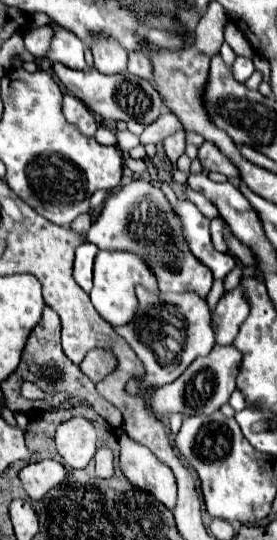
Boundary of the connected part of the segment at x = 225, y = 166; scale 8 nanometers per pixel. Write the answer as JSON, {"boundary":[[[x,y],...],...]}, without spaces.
{"boundary":[[[203,142],[203,144],[199,146],[197,158],[201,160],[203,170],[209,170],[209,172],[221,172],[221,174],[225,174],[227,178],[239,176],[237,168],[231,164],[231,160],[227,160],[227,158],[217,150],[217,146],[211,144],[211,142]]]}

